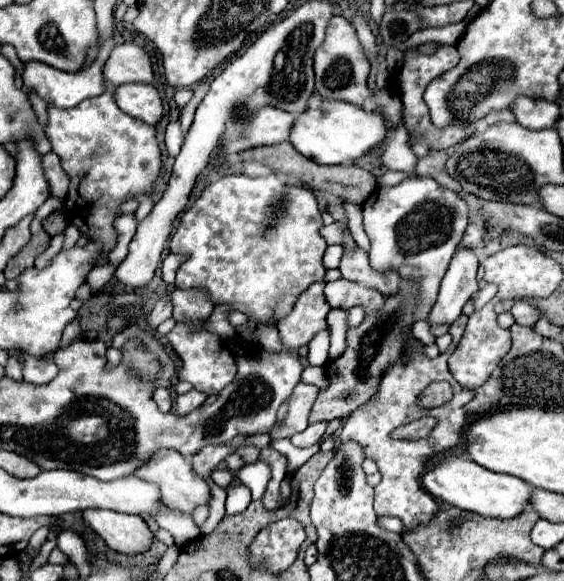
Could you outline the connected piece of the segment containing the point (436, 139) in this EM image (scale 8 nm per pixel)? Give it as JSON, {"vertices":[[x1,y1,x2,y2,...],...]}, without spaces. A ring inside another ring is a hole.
{"vertices":[[441,45,433,55,421,55,415,47,405,51,405,63,401,67,401,71,395,75,395,89,401,97,401,103,405,107,405,127,409,133,417,133,419,139,415,143,411,143,411,149,415,151,417,157,429,153,431,149,447,149,457,145,465,135,473,133,473,125,471,127,449,127,449,129,437,129,431,121,429,121,429,107,423,101,423,93,425,87,429,85,429,81,433,81,435,77,439,77,441,73,453,69,453,65,457,65,459,53,455,45]]}

